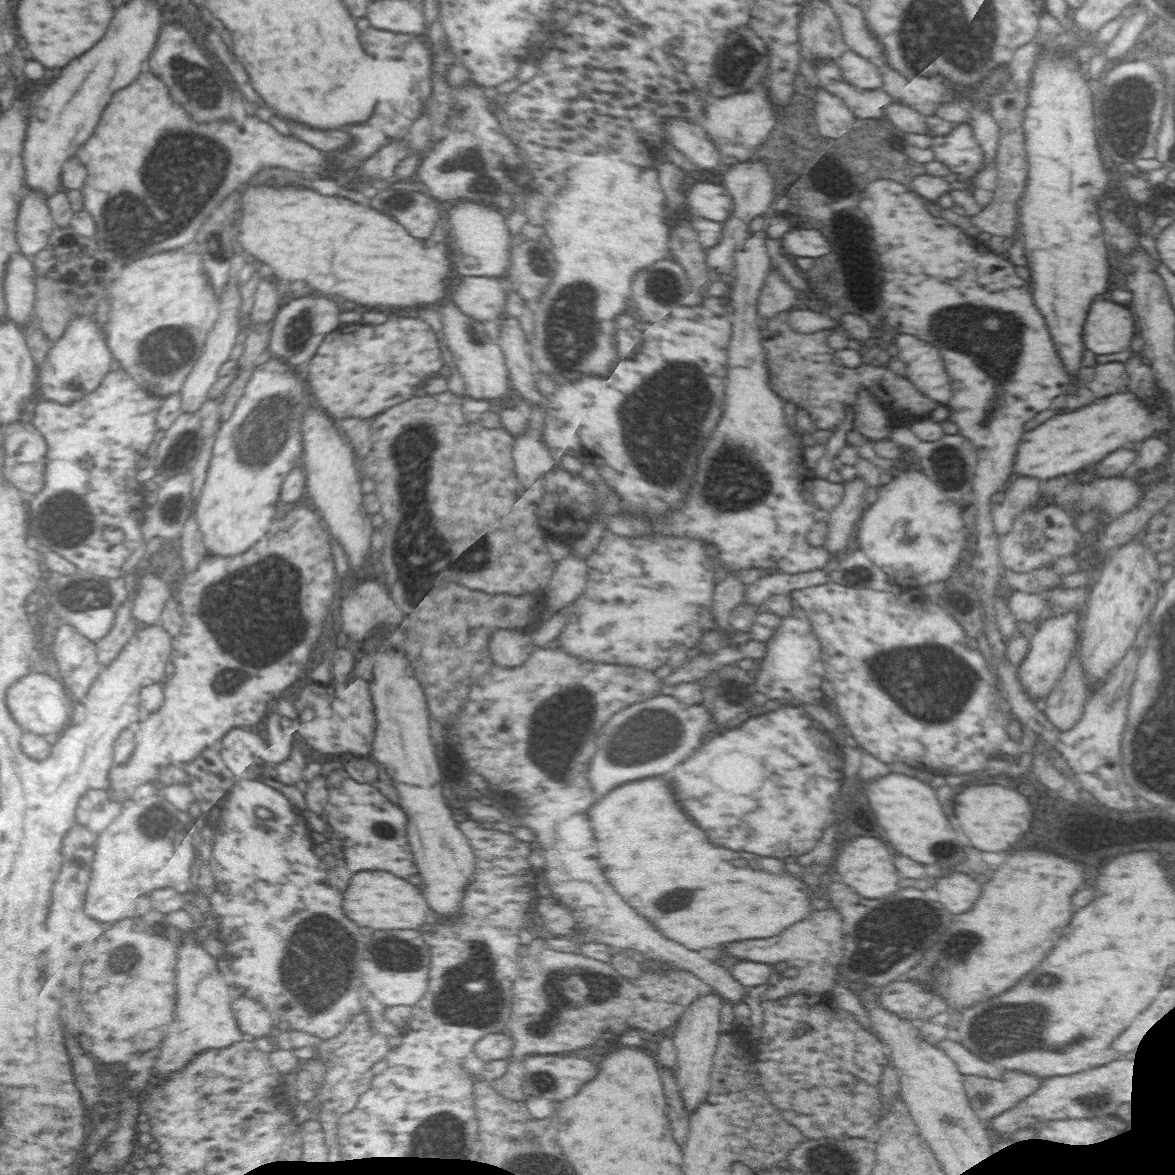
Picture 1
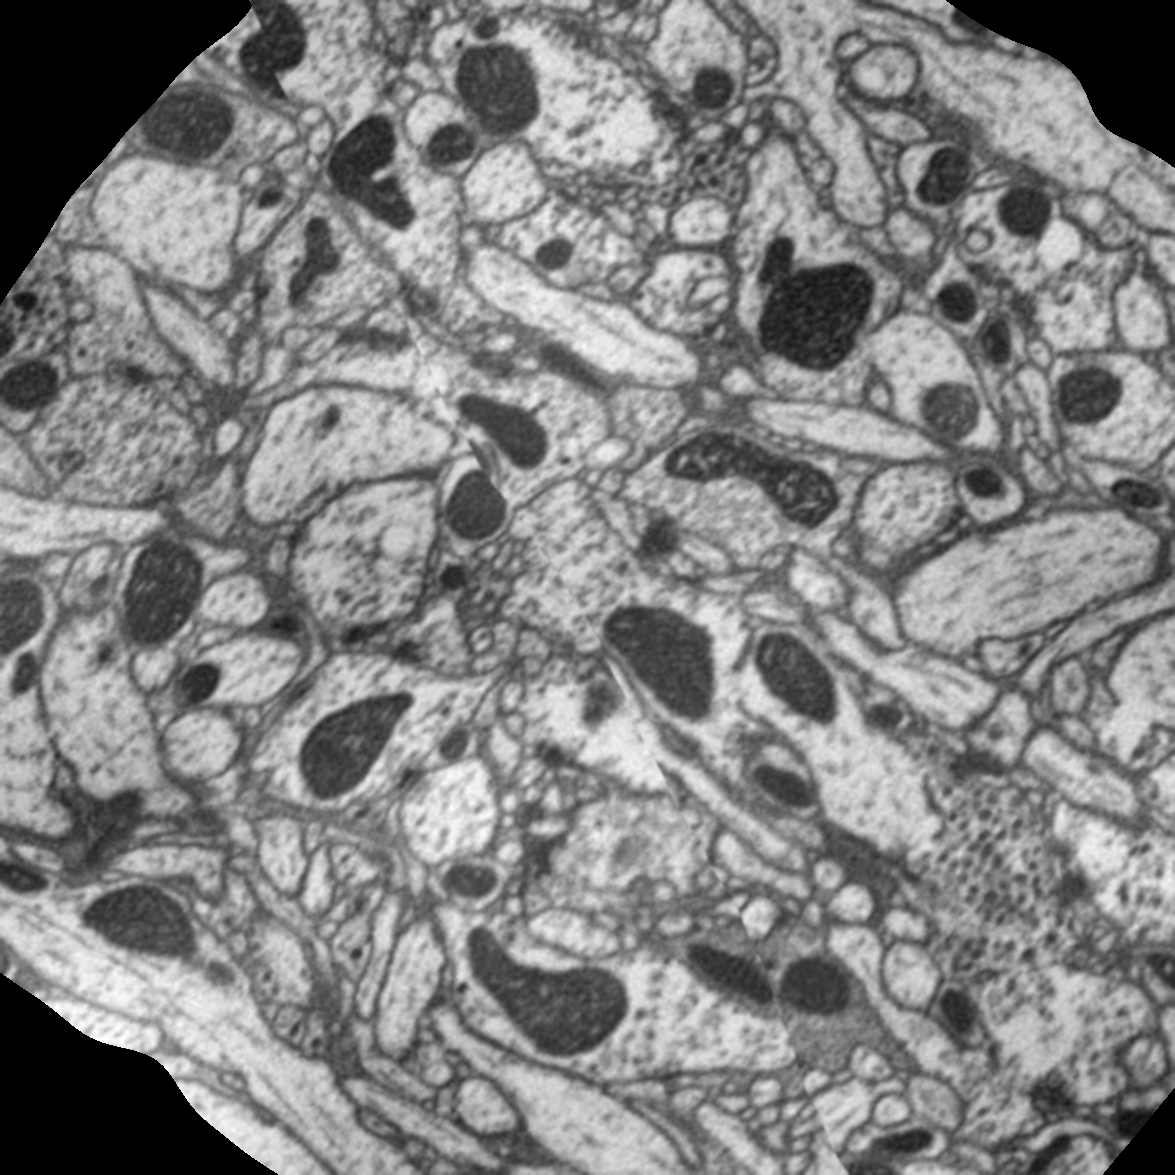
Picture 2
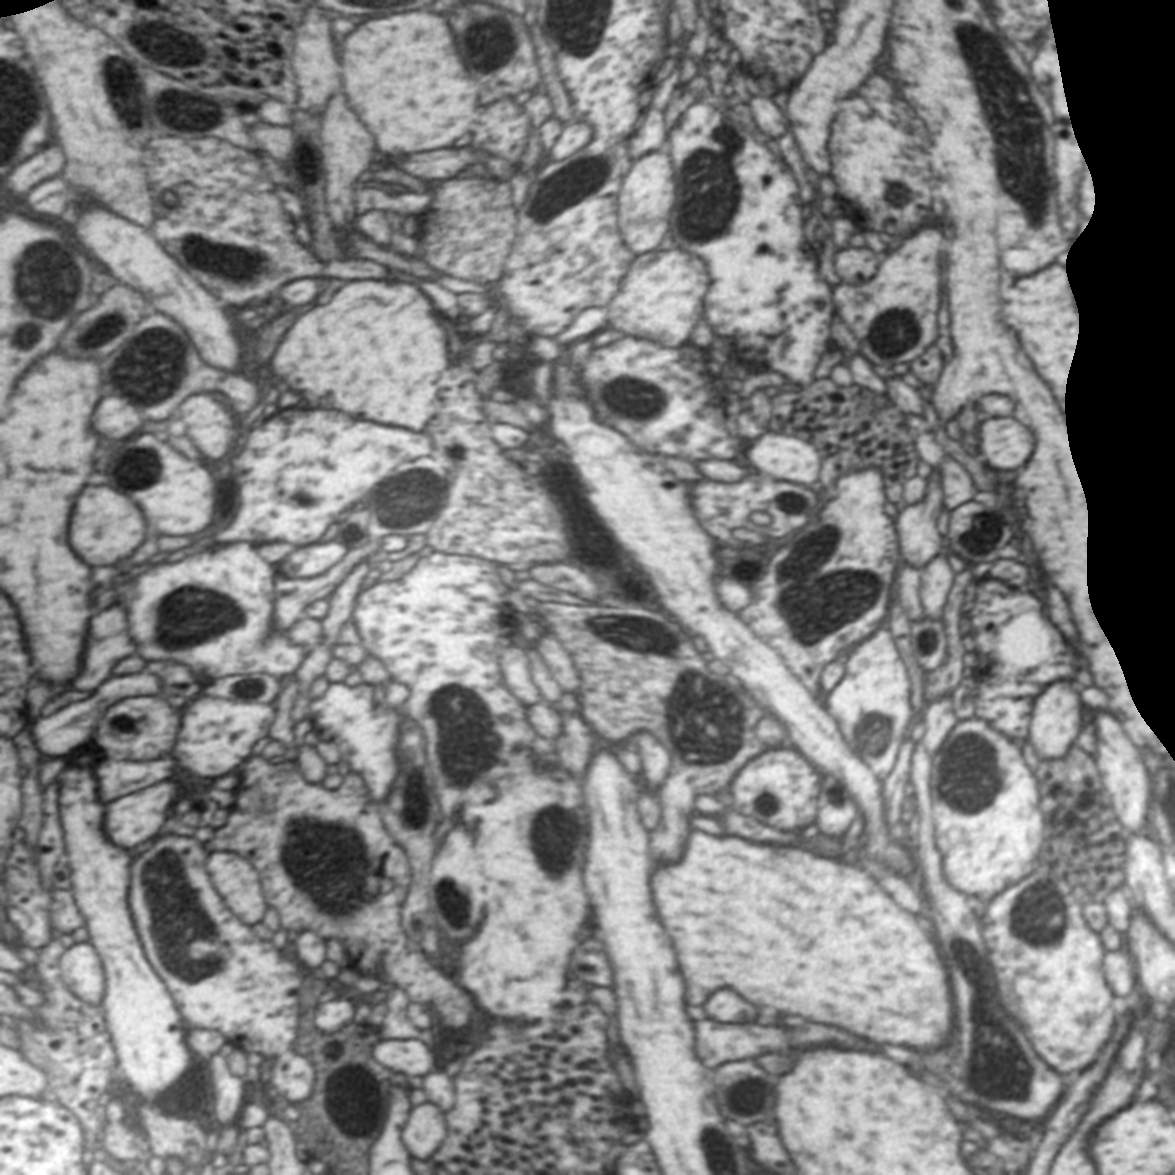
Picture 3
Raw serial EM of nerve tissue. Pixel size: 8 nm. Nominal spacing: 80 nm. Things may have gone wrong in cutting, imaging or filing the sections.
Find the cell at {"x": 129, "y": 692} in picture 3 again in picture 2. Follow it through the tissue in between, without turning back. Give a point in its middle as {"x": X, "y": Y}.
{"x": 314, "y": 897}

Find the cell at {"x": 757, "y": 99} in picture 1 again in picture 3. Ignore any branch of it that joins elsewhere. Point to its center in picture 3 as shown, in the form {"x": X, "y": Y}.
{"x": 423, "y": 1130}

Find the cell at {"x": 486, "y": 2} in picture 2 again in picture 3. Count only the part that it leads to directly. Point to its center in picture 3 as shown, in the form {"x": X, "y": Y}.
{"x": 766, "y": 114}

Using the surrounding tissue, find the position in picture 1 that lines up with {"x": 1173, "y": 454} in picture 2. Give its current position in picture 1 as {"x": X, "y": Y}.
{"x": 160, "y": 248}

